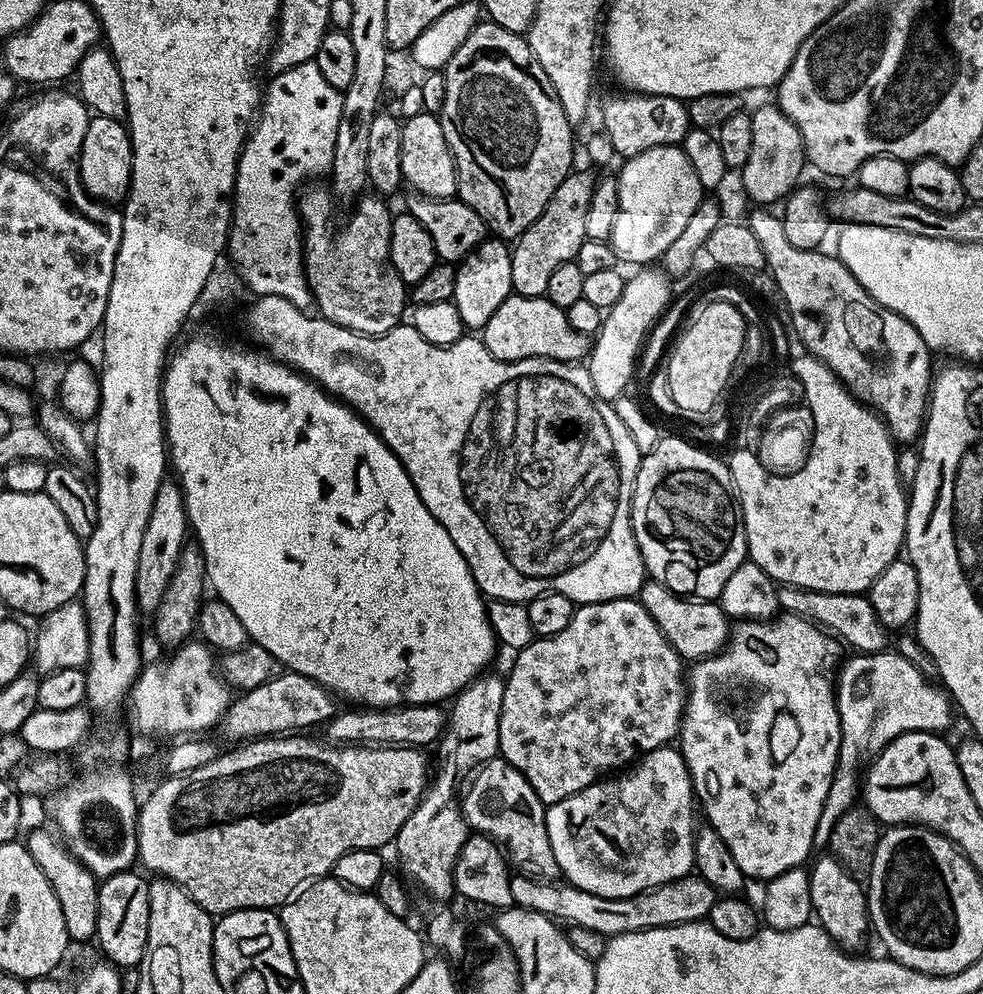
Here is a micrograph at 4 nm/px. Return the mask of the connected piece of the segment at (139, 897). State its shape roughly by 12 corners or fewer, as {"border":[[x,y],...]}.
{"border":[[103,877],[95,943],[135,969],[150,934],[149,881]]}

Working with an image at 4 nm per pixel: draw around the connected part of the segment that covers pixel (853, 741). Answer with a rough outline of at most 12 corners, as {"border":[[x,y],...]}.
{"border":[[896,650],[852,654],[834,681],[839,767],[907,732],[954,705]]}

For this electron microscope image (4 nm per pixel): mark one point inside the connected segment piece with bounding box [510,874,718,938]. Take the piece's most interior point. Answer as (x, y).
(690, 898)

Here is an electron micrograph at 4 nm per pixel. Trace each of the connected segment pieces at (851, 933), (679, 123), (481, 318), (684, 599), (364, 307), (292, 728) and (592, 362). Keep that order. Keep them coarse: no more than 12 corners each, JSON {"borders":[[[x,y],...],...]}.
{"borders":[[[831,854],[810,864],[815,919],[844,950],[869,931],[866,888]],[[623,95],[604,104],[617,157],[683,145],[685,101]],[[485,238],[456,264],[451,299],[483,330],[513,295],[511,247]],[[640,587],[646,614],[685,662],[724,651],[730,618],[719,603]],[[333,193],[298,211],[315,311],[386,334],[406,316],[390,262],[393,209],[361,195],[335,236]],[[284,670],[228,705],[226,739],[327,725],[337,697]],[[644,266],[604,312],[586,367],[598,398],[629,391],[670,277]]]}

